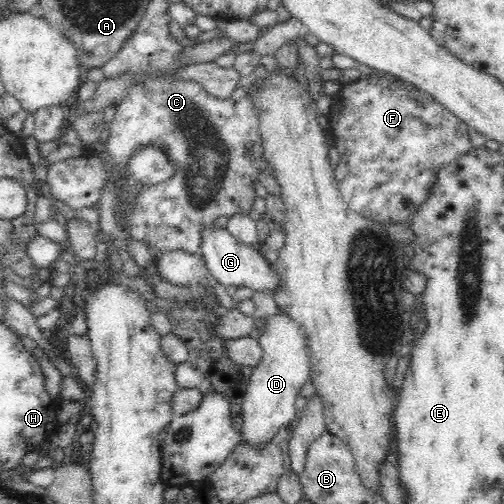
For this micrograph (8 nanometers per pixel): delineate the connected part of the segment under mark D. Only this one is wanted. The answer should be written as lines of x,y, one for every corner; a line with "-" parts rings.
280,309
273,316
266,315
260,322
258,345
261,349
260,363
252,368
249,384
242,402
243,423
241,438
254,447
260,447
271,440
276,431
287,426
298,414
296,397
303,385
312,382
312,358
308,353
308,340
300,325
288,313

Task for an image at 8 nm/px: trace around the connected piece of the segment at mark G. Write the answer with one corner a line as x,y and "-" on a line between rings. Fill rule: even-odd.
213,222
204,224
204,228
200,230
199,252
211,276
226,287
230,284
248,286
253,290
266,290
266,292
272,293
272,290
276,290
276,286
280,284
280,277
278,277
274,265
266,261
255,246
240,242
228,232
227,228
216,226

